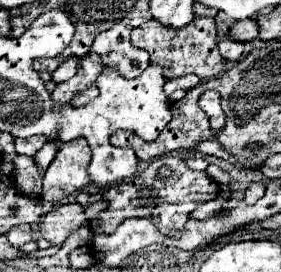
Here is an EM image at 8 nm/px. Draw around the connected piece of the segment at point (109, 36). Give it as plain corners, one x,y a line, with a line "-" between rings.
115,23
113,29
103,31
95,37
91,51
103,59
103,65
117,65
123,77
133,79
133,77
139,77
151,61
147,51
131,45
129,33
131,33
129,25

